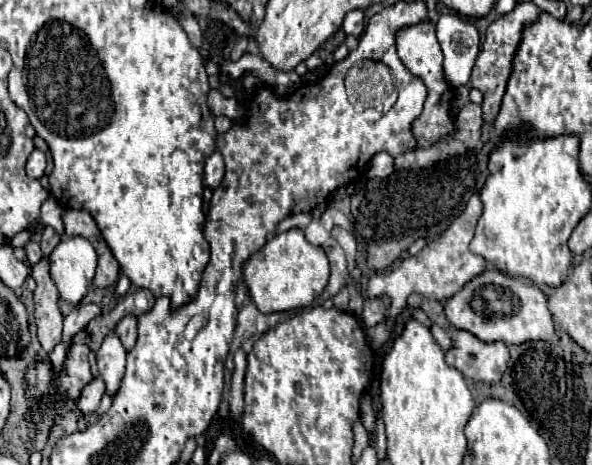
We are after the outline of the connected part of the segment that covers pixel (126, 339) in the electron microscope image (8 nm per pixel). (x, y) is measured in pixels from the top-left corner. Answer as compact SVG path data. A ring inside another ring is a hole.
M125 316L119 324L117 324L117 336L121 340L121 344L131 350L135 346L137 340L137 318L135 316Z

